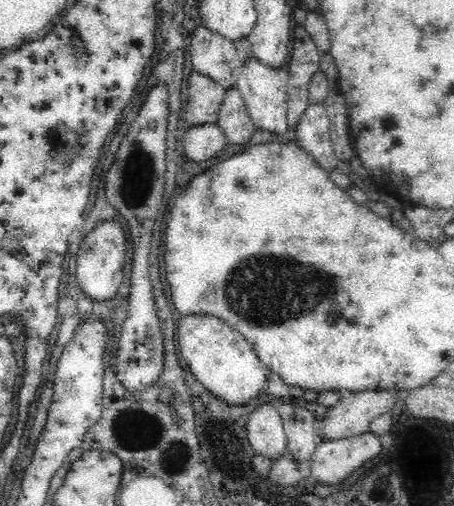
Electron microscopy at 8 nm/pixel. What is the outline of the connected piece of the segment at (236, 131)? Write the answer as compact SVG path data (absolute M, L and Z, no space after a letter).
M237 85L228 88L222 101L217 124L228 144L248 142L257 128L247 112L247 106Z

